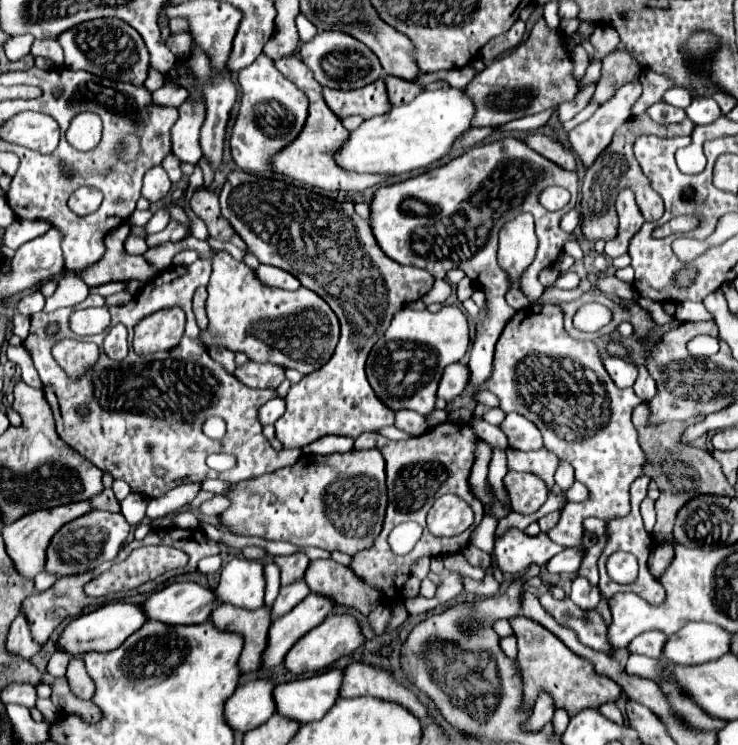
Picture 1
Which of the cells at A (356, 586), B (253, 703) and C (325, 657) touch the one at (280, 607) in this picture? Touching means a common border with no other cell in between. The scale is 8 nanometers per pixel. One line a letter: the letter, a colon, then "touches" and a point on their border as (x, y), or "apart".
A: touches (307, 585)
B: apart
C: apart

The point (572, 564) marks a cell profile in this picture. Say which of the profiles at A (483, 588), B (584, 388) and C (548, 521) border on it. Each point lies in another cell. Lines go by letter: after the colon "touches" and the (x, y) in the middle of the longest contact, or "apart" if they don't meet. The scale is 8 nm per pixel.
A: apart
B: touches (573, 547)
C: apart

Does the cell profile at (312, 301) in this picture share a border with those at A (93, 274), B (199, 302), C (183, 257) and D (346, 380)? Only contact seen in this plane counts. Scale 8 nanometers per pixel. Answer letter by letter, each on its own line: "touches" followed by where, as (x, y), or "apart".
A: touches (150, 263)
B: touches (205, 309)
C: touches (185, 249)
D: touches (338, 322)

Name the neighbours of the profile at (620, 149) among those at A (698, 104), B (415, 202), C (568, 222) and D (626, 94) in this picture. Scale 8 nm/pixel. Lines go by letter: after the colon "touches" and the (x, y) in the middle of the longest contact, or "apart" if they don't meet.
A: touches (690, 120)
B: touches (579, 190)
C: touches (580, 221)
D: touches (610, 141)

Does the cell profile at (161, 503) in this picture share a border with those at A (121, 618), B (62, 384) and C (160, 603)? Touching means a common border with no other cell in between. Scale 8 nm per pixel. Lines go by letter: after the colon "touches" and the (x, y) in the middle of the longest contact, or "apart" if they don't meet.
A: apart
B: touches (174, 487)
C: apart

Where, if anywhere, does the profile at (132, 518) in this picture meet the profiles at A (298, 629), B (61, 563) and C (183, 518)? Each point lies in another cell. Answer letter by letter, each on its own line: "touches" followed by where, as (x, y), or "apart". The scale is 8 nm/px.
A: apart
B: touches (125, 519)
C: apart

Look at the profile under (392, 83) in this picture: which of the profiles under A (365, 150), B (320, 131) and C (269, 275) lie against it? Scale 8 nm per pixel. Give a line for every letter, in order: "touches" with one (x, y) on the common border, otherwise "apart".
A: touches (406, 103)
B: apart
C: apart

